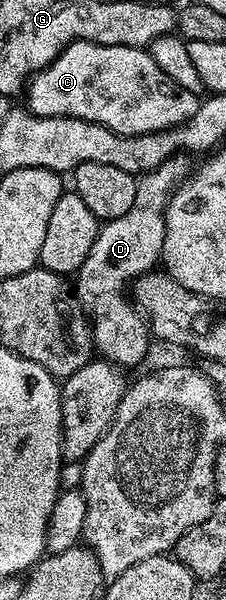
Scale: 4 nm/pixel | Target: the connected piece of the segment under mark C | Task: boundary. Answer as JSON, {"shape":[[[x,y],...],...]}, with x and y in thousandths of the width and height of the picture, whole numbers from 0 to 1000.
{"shape":[[[323,70],[128,132],[111,175],[159,193],[350,197],[442,207],[518,223],[668,223],[792,210],[863,192],[885,163],[796,147],[642,82]]]}

